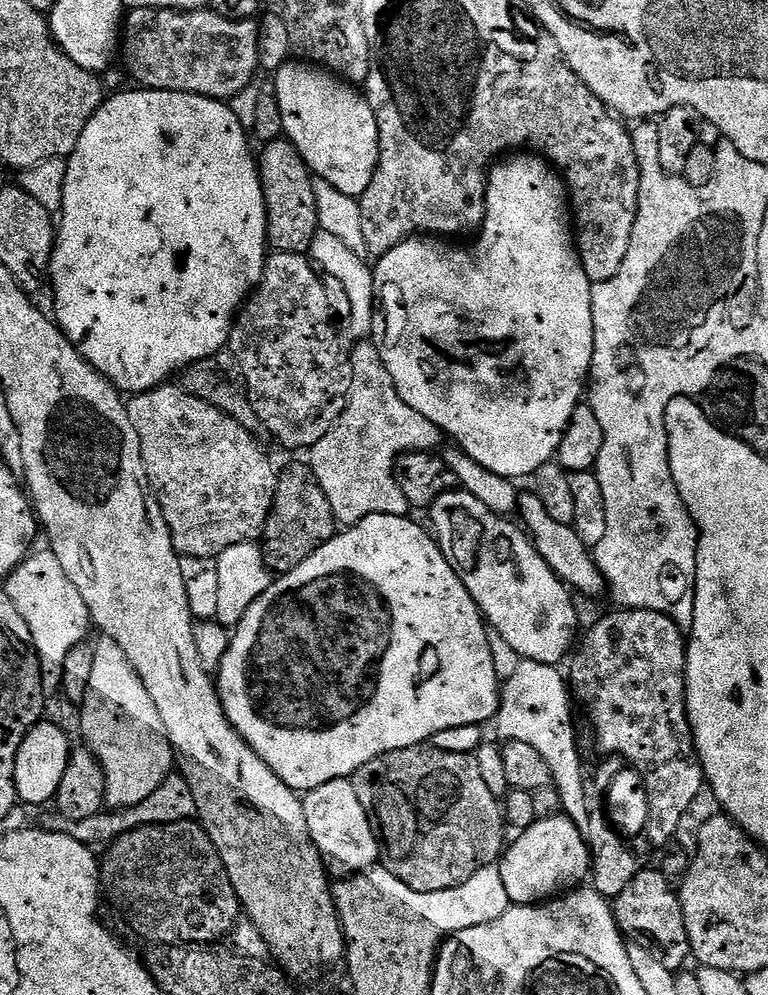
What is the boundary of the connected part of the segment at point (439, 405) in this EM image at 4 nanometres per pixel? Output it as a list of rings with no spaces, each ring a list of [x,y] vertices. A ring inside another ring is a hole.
[[[512,154],[507,158],[501,159],[499,162],[493,163],[488,173],[488,193],[484,199],[484,225],[478,230],[480,241],[472,244],[469,248],[459,248],[459,243],[449,242],[444,238],[409,238],[403,240],[398,246],[394,246],[394,250],[390,250],[385,256],[379,257],[375,261],[372,277],[374,278],[374,290],[376,291],[376,303],[378,305],[379,315],[384,315],[384,337],[378,340],[378,347],[382,354],[382,362],[386,362],[386,370],[390,370],[390,378],[394,378],[394,386],[398,390],[400,397],[406,402],[406,406],[410,406],[414,410],[418,410],[418,414],[422,414],[426,418],[430,418],[430,422],[434,422],[434,426],[440,428],[441,433],[445,437],[448,436],[454,442],[455,447],[460,449],[469,456],[470,459],[476,460],[485,467],[486,470],[492,471],[494,474],[502,475],[509,478],[526,478],[534,470],[538,470],[543,464],[549,463],[555,457],[558,446],[562,442],[562,434],[566,430],[566,426],[570,422],[570,418],[574,414],[577,404],[581,403],[583,394],[586,392],[586,381],[589,379],[592,370],[592,355],[594,354],[594,318],[592,317],[592,281],[588,279],[586,270],[580,261],[580,254],[576,250],[576,237],[574,235],[574,220],[570,215],[570,193],[562,179],[561,173],[557,171],[553,165],[547,160],[536,154]]]

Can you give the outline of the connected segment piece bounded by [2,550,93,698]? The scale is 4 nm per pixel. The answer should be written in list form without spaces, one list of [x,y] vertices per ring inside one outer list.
[[[39,550],[33,551],[3,581],[2,590],[14,602],[14,610],[22,614],[26,626],[30,626],[32,641],[40,659],[42,670],[42,690],[45,697],[61,691],[62,666],[66,666],[66,658],[74,646],[85,643],[89,639],[88,628],[93,627],[92,617],[88,615],[86,602],[82,602],[82,594],[78,594],[78,586],[66,578],[66,570],[62,570],[62,562],[51,550],[45,556]]]

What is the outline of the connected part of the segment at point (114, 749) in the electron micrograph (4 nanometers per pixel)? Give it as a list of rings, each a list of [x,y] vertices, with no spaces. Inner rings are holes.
[[[106,635],[99,637],[100,641],[94,644],[94,670],[90,674],[90,686],[86,690],[86,698],[80,712],[80,728],[84,731],[83,743],[91,748],[94,755],[100,760],[100,765],[104,771],[106,778],[106,794],[104,795],[107,807],[109,809],[124,809],[138,806],[140,802],[146,802],[146,798],[150,798],[150,794],[154,794],[154,790],[158,790],[158,786],[162,786],[162,782],[173,771],[174,753],[172,744],[168,740],[166,730],[162,726],[162,718],[158,714],[158,706],[154,706],[154,698],[150,698],[150,694],[146,690],[146,686],[142,682],[142,678],[138,678],[138,674],[134,670],[134,666],[130,666],[130,662],[126,658],[126,654],[122,650],[122,646],[118,646],[118,642],[114,642],[114,638]]]

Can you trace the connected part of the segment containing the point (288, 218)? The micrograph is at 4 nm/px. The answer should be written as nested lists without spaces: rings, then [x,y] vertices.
[[[279,138],[265,143],[259,149],[258,167],[268,215],[269,245],[277,252],[311,253],[312,243],[320,227],[320,219],[316,195],[312,189],[314,177],[308,169],[308,163],[287,138]]]

